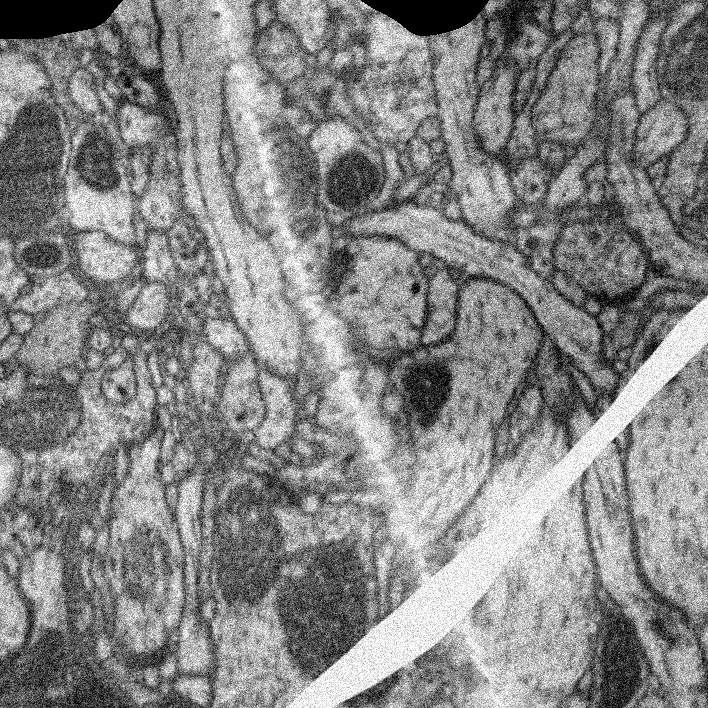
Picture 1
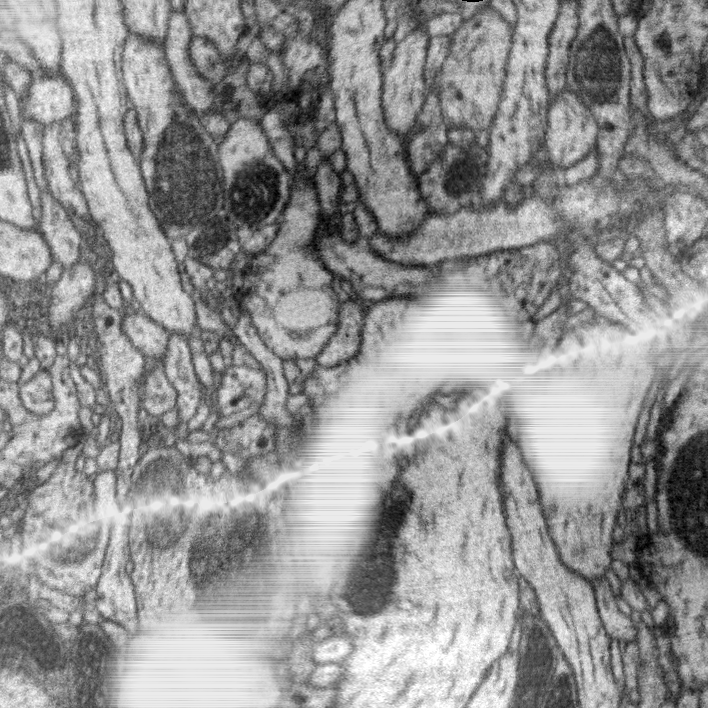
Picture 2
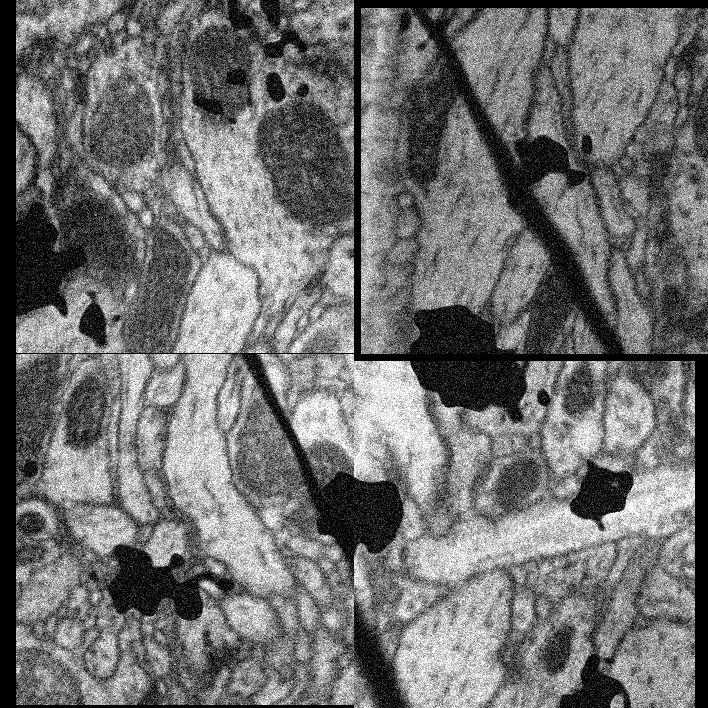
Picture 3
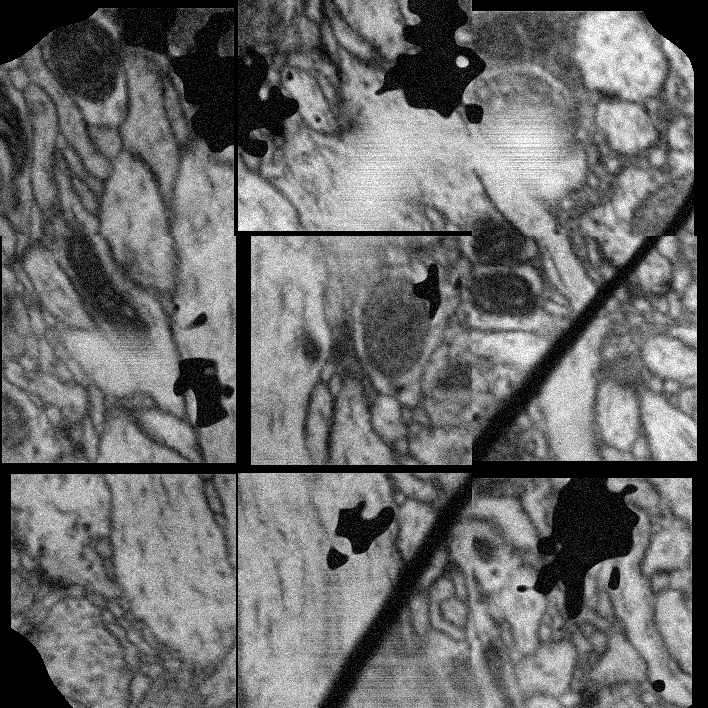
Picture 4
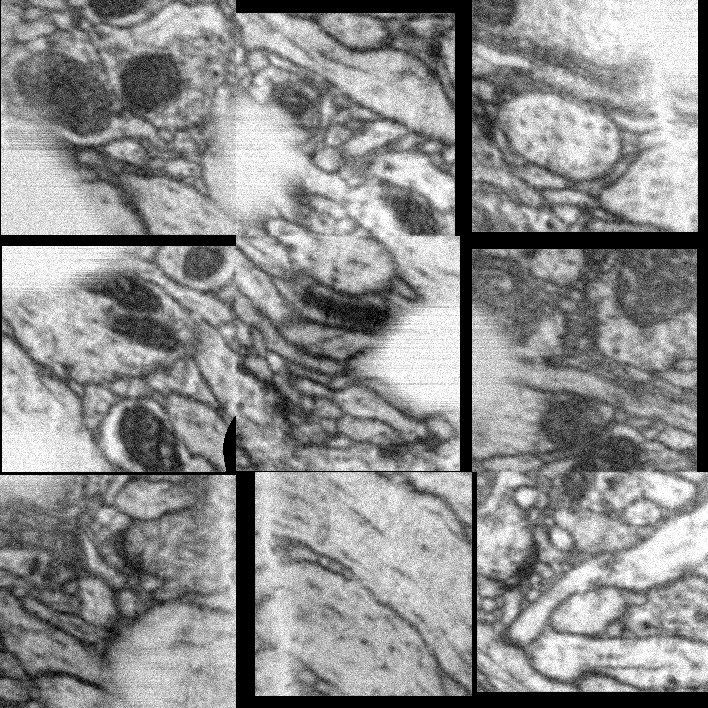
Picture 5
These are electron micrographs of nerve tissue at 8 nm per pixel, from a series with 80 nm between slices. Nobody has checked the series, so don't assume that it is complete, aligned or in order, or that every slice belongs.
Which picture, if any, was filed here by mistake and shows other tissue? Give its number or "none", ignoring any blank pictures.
none

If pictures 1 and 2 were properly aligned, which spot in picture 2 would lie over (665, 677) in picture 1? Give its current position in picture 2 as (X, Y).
(573, 657)

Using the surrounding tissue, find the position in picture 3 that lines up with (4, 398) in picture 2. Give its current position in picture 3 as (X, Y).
(63, 664)

